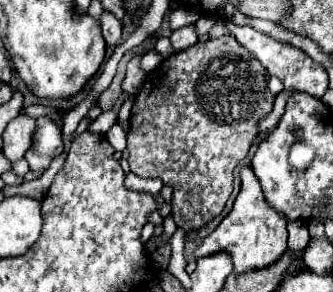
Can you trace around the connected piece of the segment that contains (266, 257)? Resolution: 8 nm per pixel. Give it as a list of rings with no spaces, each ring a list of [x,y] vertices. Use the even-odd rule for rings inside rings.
[[[243,168],[241,170],[241,192],[235,198],[233,210],[223,218],[223,222],[217,226],[215,232],[211,232],[201,246],[193,252],[193,258],[203,258],[203,256],[211,256],[211,254],[219,254],[225,252],[231,256],[233,260],[233,272],[245,274],[249,270],[261,270],[267,268],[271,264],[275,264],[287,250],[287,220],[271,210],[271,206],[267,206],[263,194],[261,194],[261,186],[253,174],[251,168]]]

